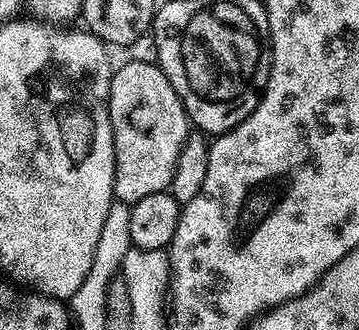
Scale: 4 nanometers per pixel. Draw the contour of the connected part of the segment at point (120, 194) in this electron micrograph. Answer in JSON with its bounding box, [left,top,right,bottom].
[110,58,192,205]

